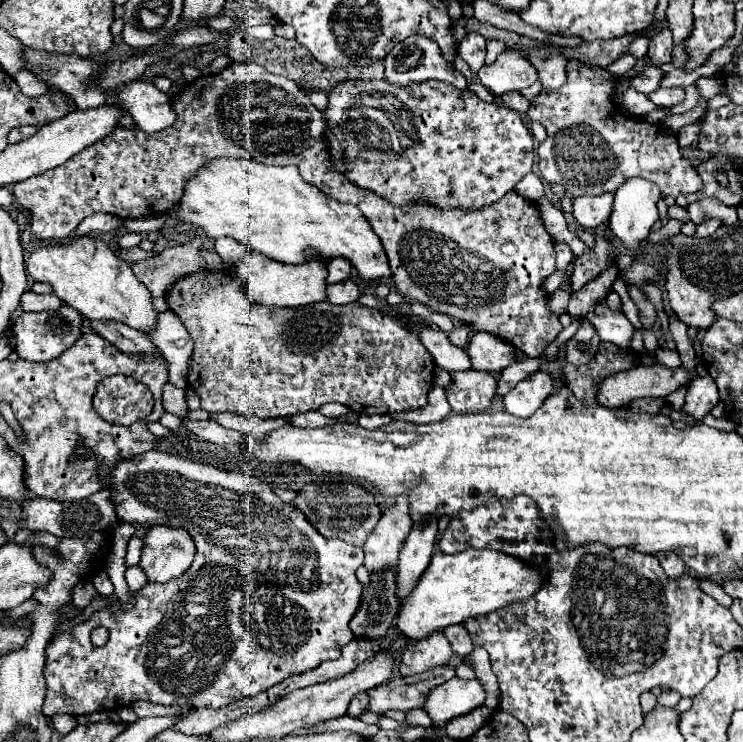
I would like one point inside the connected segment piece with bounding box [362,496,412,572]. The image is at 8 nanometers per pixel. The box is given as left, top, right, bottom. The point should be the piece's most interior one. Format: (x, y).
(381, 550)

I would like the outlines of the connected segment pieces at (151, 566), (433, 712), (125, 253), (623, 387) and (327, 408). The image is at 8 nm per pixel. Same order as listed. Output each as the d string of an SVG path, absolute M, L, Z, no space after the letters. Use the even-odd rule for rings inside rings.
M154 526L144 536L140 566L144 566L150 582L168 582L184 574L196 554L192 536L184 528Z
M452 678L426 694L422 710L426 710L432 724L438 726L472 712L476 706L482 706L484 698L486 692L478 680Z
M128 248L128 250L118 250L118 256L124 260L124 262L128 262L128 264L134 264L134 262L140 262L140 260L146 260L146 258L154 258L154 256L158 256L158 252L146 252L146 250L142 250L142 248Z
M656 362L656 364L640 364L632 370L626 370L626 372L618 372L618 374L612 374L608 376L602 384L600 384L600 390L598 390L598 402L608 406L608 408L626 408L628 402L636 400L636 398L666 398L670 392L682 388L682 386L688 386L692 380L692 374L684 368L684 366L678 366L678 368L666 368L664 364Z
M332 402L332 404L324 404L324 406L320 406L318 412L320 412L322 416L326 416L326 418L338 418L338 416L346 414L348 408L346 408L344 404L336 404L336 402Z

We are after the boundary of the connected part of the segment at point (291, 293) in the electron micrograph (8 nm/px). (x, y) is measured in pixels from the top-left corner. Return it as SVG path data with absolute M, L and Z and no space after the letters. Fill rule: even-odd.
M250 250L236 266L232 266L232 272L246 282L246 294L268 306L278 308L292 308L292 306L306 306L312 302L320 302L326 298L326 258L322 258L316 250L306 250L306 262L302 264L284 264L276 262L260 252Z

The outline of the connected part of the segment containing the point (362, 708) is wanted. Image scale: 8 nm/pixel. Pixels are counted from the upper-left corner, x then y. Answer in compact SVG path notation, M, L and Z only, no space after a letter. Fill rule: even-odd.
M360 692L360 694L356 694L356 696L352 698L352 702L350 702L348 716L352 716L352 718L360 716L362 712L366 712L366 706L368 706L368 694L366 694L366 692Z

